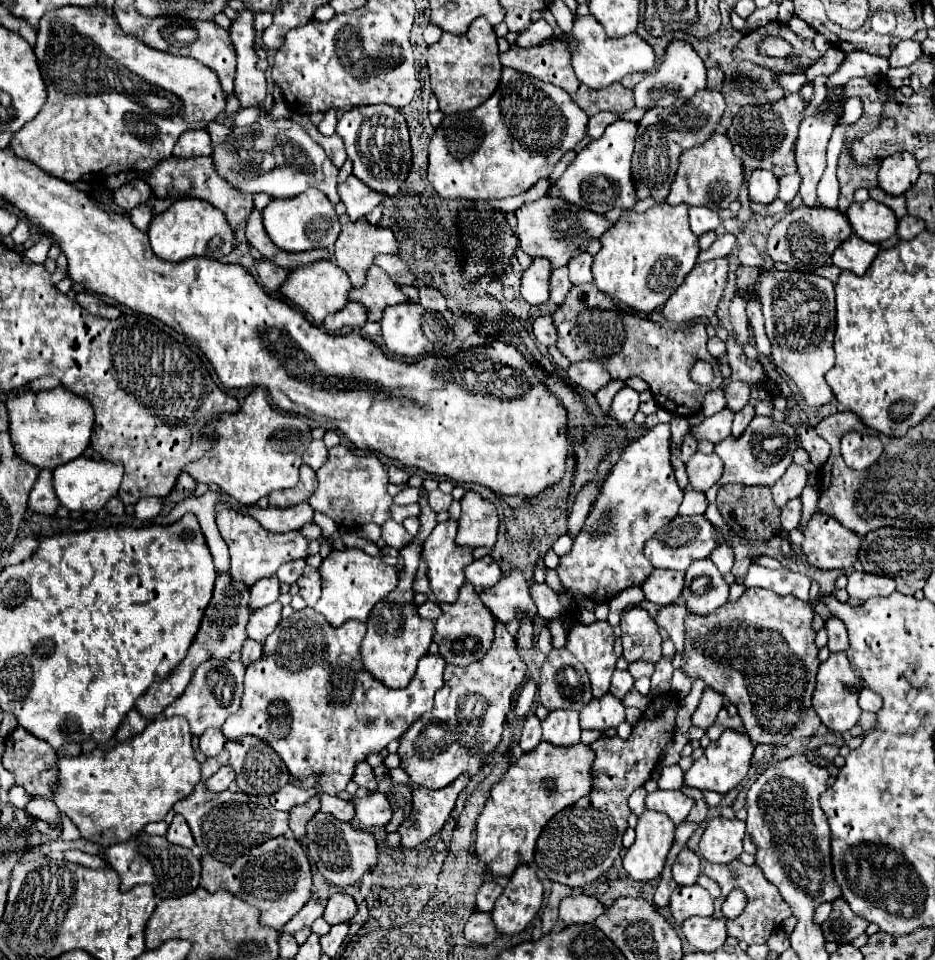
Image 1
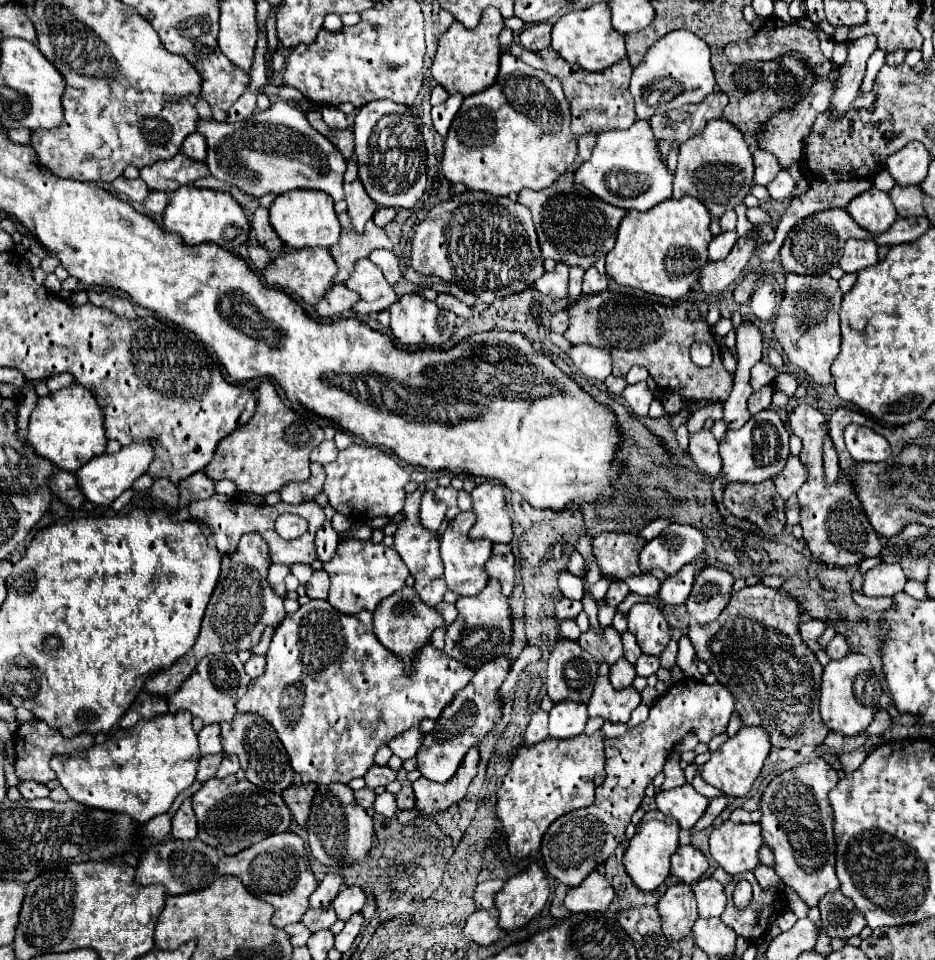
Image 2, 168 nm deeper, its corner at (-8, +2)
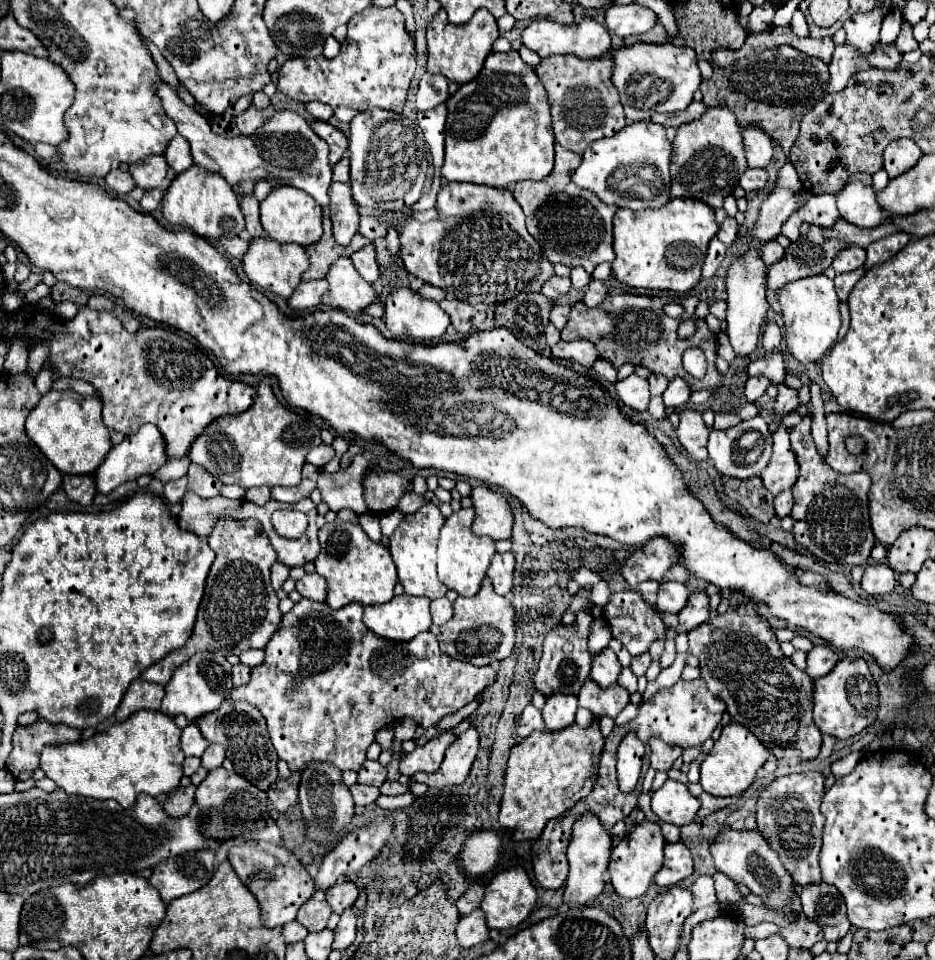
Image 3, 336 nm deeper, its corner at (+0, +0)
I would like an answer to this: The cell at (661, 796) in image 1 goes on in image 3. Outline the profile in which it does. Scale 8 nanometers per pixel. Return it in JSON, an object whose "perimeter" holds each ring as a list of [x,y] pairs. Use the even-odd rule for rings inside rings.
{"perimeter":[[[667,778],[667,782],[651,796],[651,810],[663,822],[669,822],[675,826],[691,824],[699,808],[701,808],[701,802],[687,790],[687,786],[671,778]]]}

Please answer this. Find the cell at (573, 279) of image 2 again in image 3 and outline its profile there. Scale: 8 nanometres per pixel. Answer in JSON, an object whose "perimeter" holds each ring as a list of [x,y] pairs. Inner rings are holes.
{"perimeter":[[[573,268],[571,270],[571,282],[573,282],[575,290],[583,290],[591,282],[591,274],[585,272],[583,268]]]}

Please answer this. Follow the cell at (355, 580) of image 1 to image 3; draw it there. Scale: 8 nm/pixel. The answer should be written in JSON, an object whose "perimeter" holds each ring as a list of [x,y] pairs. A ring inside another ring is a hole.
{"perimeter":[[[327,522],[319,530],[321,554],[315,558],[317,574],[327,580],[327,606],[333,610],[343,608],[351,602],[383,604],[393,598],[393,588],[397,584],[397,570],[391,560],[389,550],[381,542],[373,542],[359,524],[351,522]]]}

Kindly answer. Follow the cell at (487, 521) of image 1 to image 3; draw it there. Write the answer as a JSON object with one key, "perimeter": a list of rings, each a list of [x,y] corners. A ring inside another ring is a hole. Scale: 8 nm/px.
{"perimeter":[[[477,486],[471,492],[471,500],[477,512],[477,518],[473,522],[473,532],[477,536],[489,536],[493,540],[511,538],[513,510],[501,490]]]}

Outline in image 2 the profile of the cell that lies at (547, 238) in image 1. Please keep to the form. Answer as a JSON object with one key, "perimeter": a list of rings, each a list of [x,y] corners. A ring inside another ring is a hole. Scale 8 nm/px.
{"perimeter":[[[587,132],[587,136],[579,136],[579,152],[575,156],[575,162],[567,168],[567,172],[549,188],[545,190],[523,190],[519,192],[519,204],[527,206],[533,214],[535,230],[539,236],[541,256],[551,258],[555,262],[563,262],[567,266],[581,266],[589,268],[595,264],[595,260],[603,254],[607,254],[615,246],[617,228],[627,210],[605,204],[603,200],[597,200],[589,190],[583,186],[577,186],[573,182],[573,172],[591,156],[591,150],[597,142],[597,134]]]}

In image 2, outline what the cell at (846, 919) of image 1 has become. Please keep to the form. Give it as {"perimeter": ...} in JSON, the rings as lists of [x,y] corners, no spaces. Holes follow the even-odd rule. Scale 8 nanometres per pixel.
{"perimeter":[[[841,890],[829,892],[821,902],[821,922],[831,938],[851,938],[859,936],[859,932],[867,926],[863,914],[855,908],[853,900],[843,896]]]}

